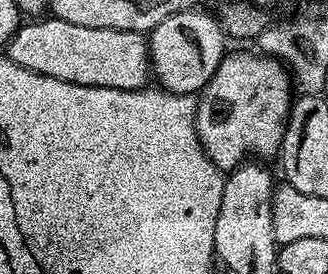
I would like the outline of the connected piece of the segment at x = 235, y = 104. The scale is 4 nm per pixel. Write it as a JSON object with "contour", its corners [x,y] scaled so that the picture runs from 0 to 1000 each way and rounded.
{"contour":[[[695,190],[662,245],[649,288],[604,343],[595,391],[595,474],[625,566],[683,624],[720,617],[756,580],[814,580],[863,540],[875,427],[893,380],[893,299],[860,223],[777,193]]]}

